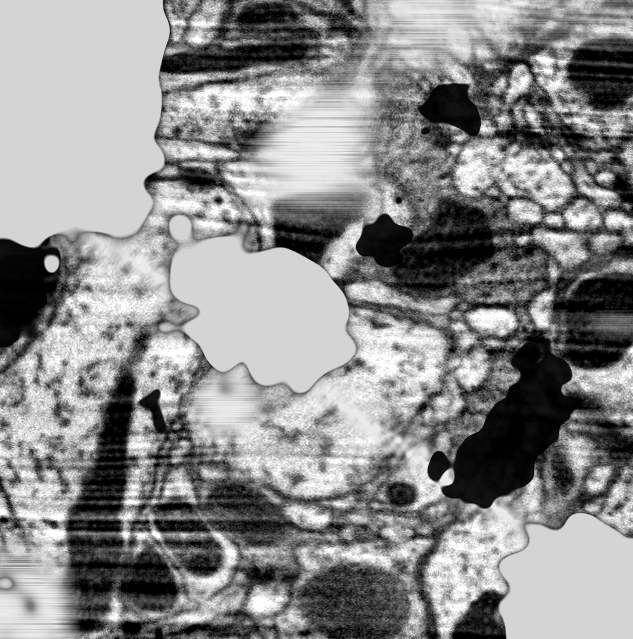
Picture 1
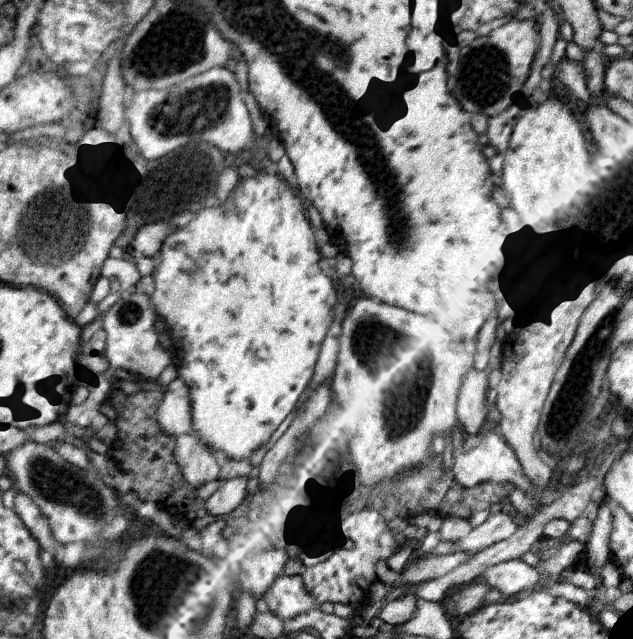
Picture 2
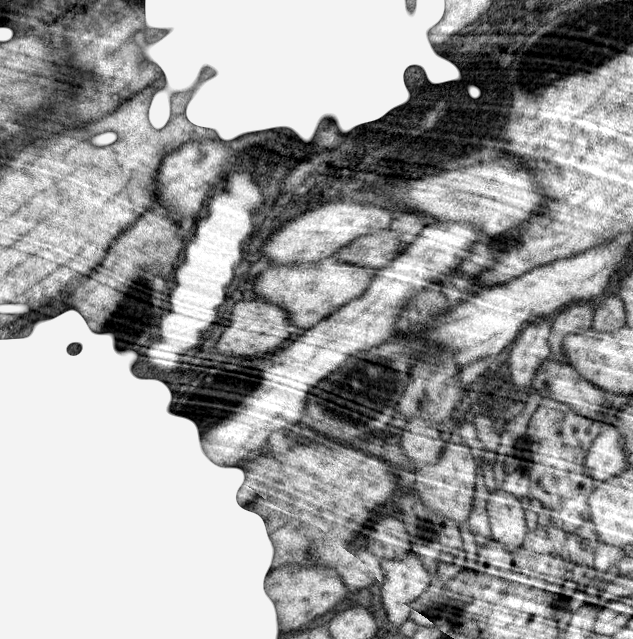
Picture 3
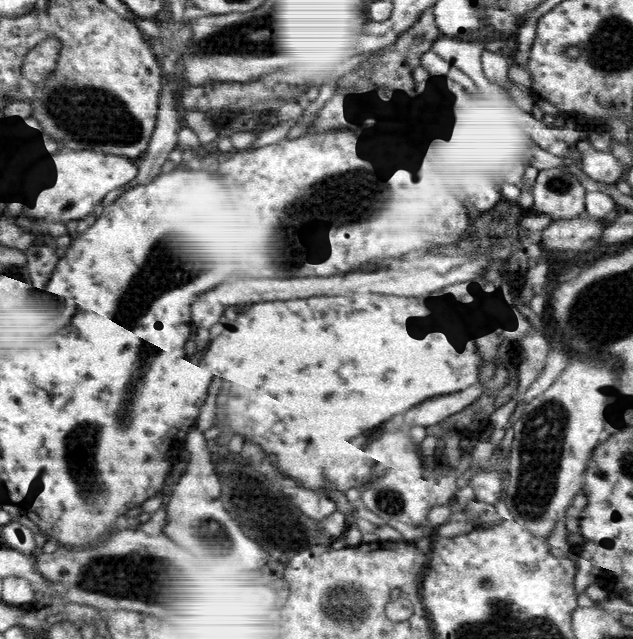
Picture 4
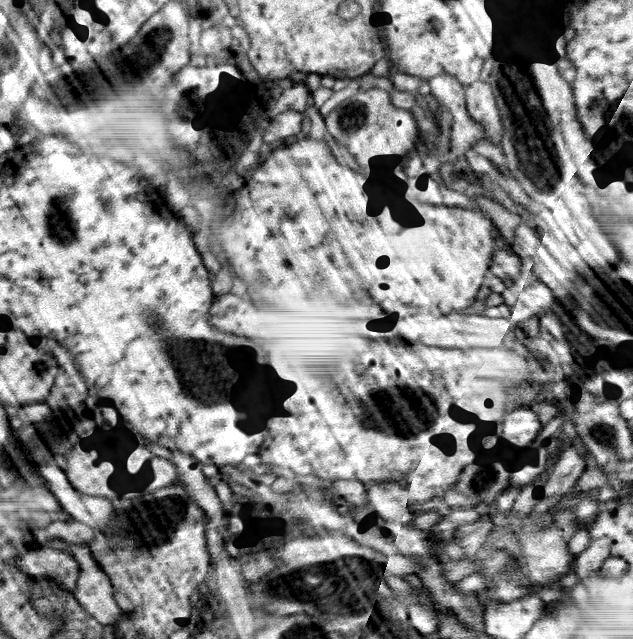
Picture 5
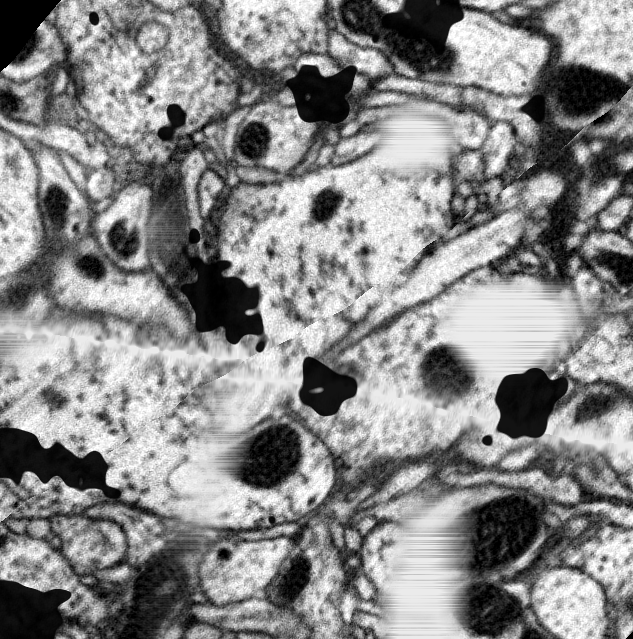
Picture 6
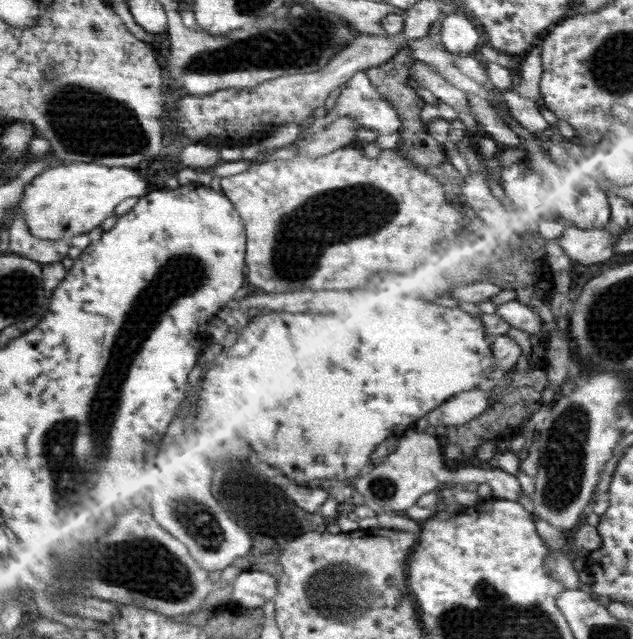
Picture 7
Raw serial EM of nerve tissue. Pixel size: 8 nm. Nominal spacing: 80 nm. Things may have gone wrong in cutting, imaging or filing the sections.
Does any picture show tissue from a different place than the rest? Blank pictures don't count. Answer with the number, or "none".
3

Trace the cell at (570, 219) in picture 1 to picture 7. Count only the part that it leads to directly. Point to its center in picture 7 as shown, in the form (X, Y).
(584, 203)

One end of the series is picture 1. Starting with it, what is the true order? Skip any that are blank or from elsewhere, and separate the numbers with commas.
1, 2, 7, 4, 5, 6

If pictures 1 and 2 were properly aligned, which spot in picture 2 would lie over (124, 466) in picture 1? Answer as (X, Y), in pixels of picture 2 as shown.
(294, 84)

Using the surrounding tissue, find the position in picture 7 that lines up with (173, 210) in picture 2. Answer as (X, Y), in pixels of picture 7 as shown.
(275, 494)

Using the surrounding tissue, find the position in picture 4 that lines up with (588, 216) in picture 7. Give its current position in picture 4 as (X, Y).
(564, 215)

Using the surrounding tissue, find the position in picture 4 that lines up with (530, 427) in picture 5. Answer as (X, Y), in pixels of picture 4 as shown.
(494, 194)

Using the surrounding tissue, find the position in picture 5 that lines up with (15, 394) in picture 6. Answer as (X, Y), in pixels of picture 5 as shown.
(30, 199)

